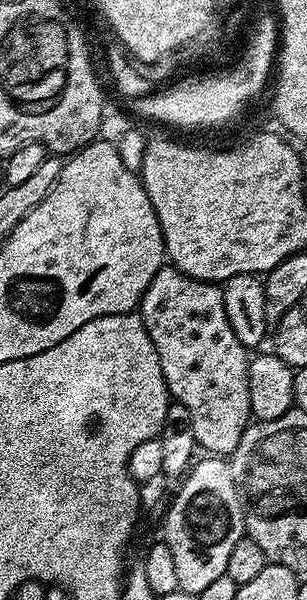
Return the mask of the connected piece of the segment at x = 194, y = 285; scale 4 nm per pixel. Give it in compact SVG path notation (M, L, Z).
M162 267L154 275L154 279L150 283L150 287L146 287L144 297L140 300L138 312L146 331L150 335L150 339L154 343L154 347L158 351L158 359L162 363L162 375L168 384L169 394L181 405L186 407L186 411L190 411L192 416L192 430L194 431L194 439L197 446L205 454L208 455L231 455L238 447L238 439L242 439L244 428L250 424L250 395L248 394L248 362L250 360L249 350L238 339L238 335L234 335L234 327L230 327L230 319L226 319L226 307L224 306L224 290L219 284L211 281L201 281L194 279L190 275L186 275L182 271L178 271L175 267Z

